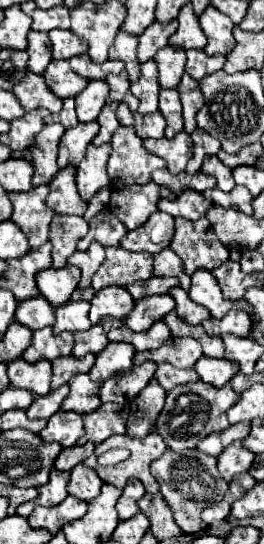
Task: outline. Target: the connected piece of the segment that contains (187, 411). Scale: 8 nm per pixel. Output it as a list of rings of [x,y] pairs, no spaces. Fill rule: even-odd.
[[[189,382],[185,386],[175,386],[171,392],[167,392],[165,406],[155,422],[155,430],[165,440],[167,448],[171,450],[193,450],[197,448],[199,440],[207,438],[213,432],[221,432],[229,428],[227,422],[227,410],[237,402],[239,394],[231,388],[231,384],[225,384],[223,388],[215,388],[205,382]]]

